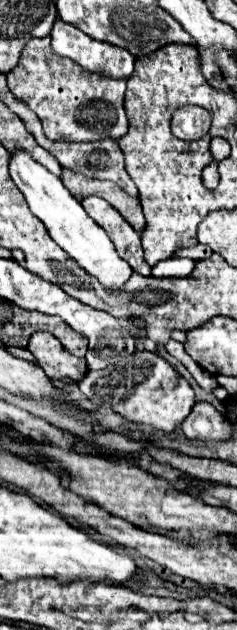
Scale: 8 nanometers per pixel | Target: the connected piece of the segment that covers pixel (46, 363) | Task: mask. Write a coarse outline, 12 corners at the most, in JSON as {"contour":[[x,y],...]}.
{"contour":[[49,332],[29,338],[29,352],[51,380],[85,376],[85,358]]}

